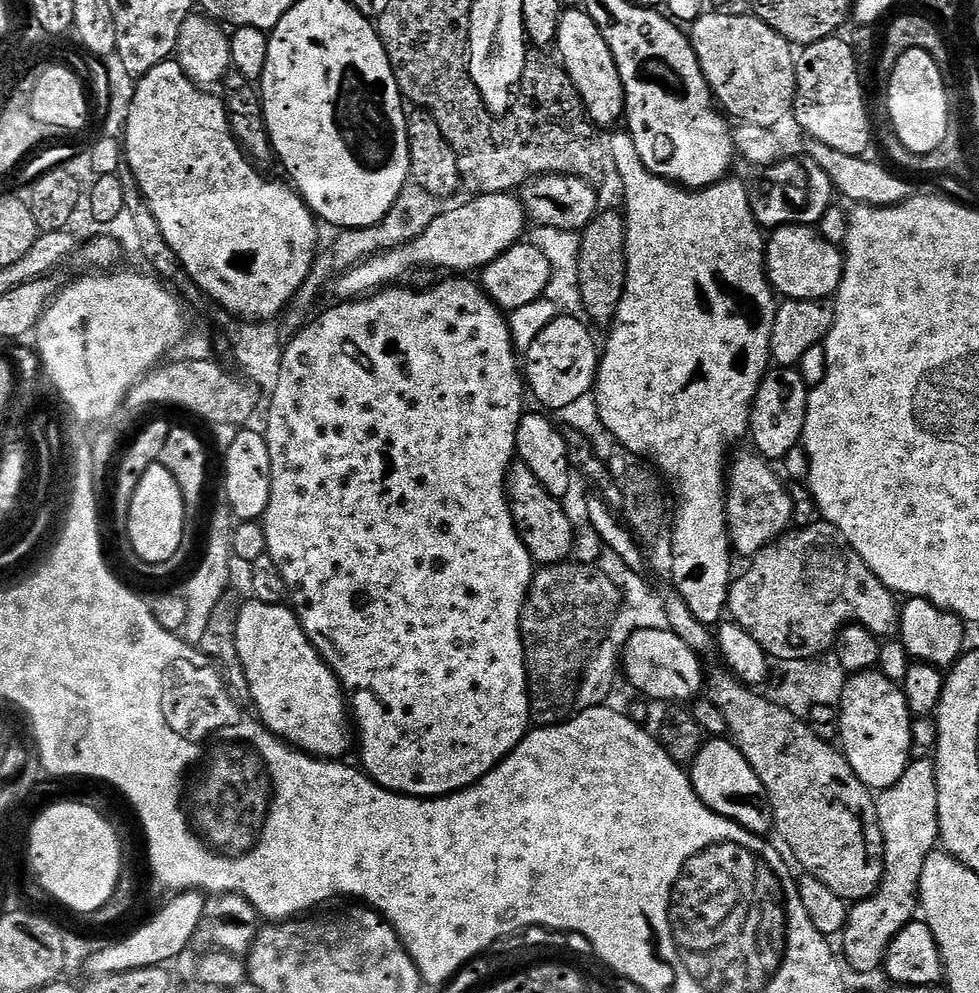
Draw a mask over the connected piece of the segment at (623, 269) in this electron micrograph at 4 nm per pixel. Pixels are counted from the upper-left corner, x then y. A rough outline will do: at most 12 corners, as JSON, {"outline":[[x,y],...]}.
{"outline":[[597,213],[581,233],[583,315],[609,327],[624,296],[623,215]]}

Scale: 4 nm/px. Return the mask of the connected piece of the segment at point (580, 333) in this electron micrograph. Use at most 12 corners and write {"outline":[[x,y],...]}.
{"outline":[[557,315],[526,353],[541,409],[593,391],[598,344],[589,325]]}

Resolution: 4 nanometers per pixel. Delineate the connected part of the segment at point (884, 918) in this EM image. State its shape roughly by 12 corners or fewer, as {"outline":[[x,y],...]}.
{"outline":[[912,760],[875,801],[882,882],[851,905],[843,963],[881,971],[918,916],[940,839],[935,763]]}

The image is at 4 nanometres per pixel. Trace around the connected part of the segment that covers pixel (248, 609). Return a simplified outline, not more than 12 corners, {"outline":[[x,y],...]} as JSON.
{"outline":[[249,599],[236,642],[260,723],[339,761],[340,681],[295,611]]}

